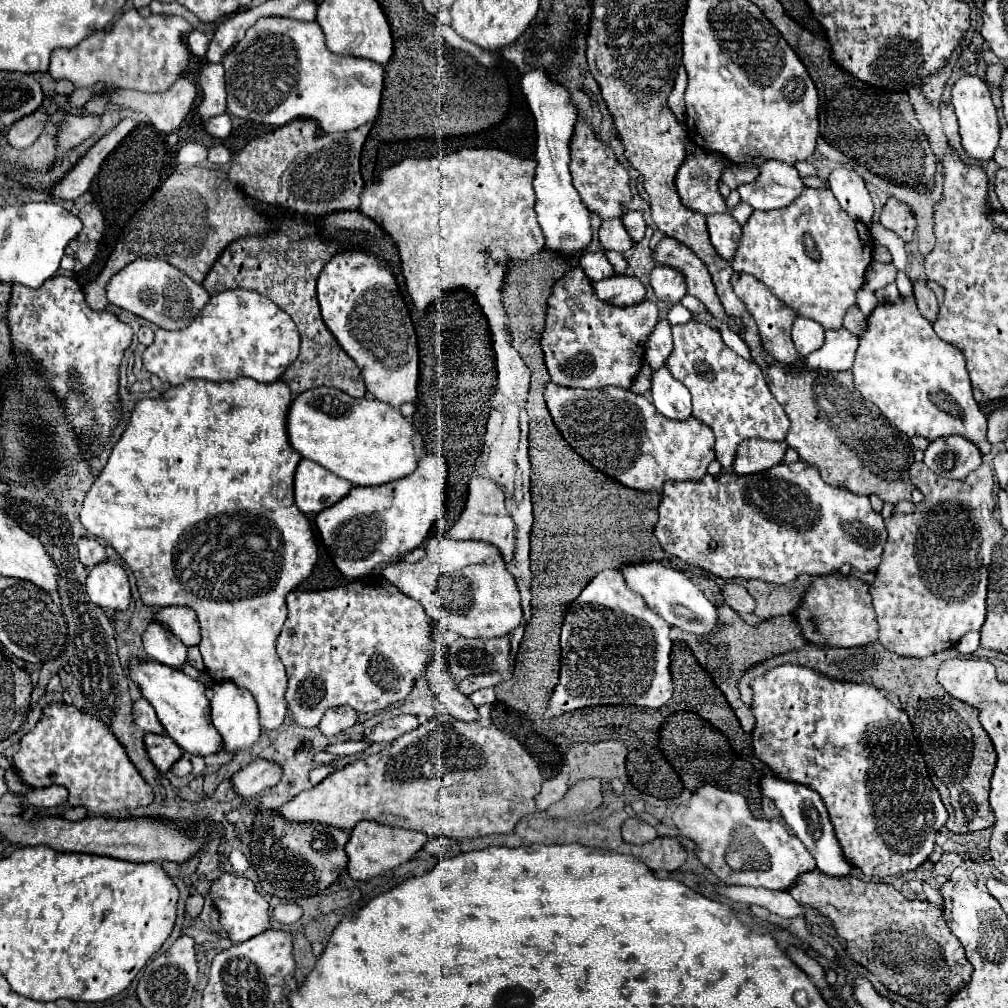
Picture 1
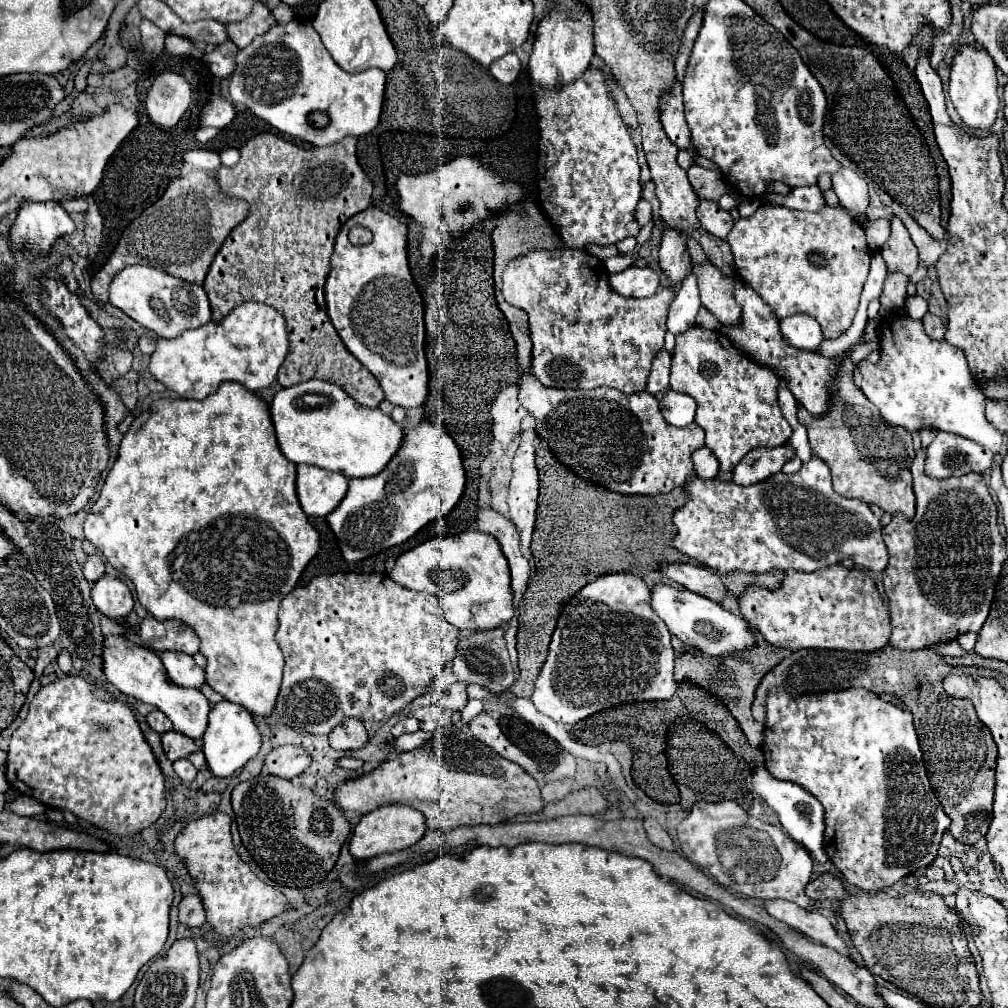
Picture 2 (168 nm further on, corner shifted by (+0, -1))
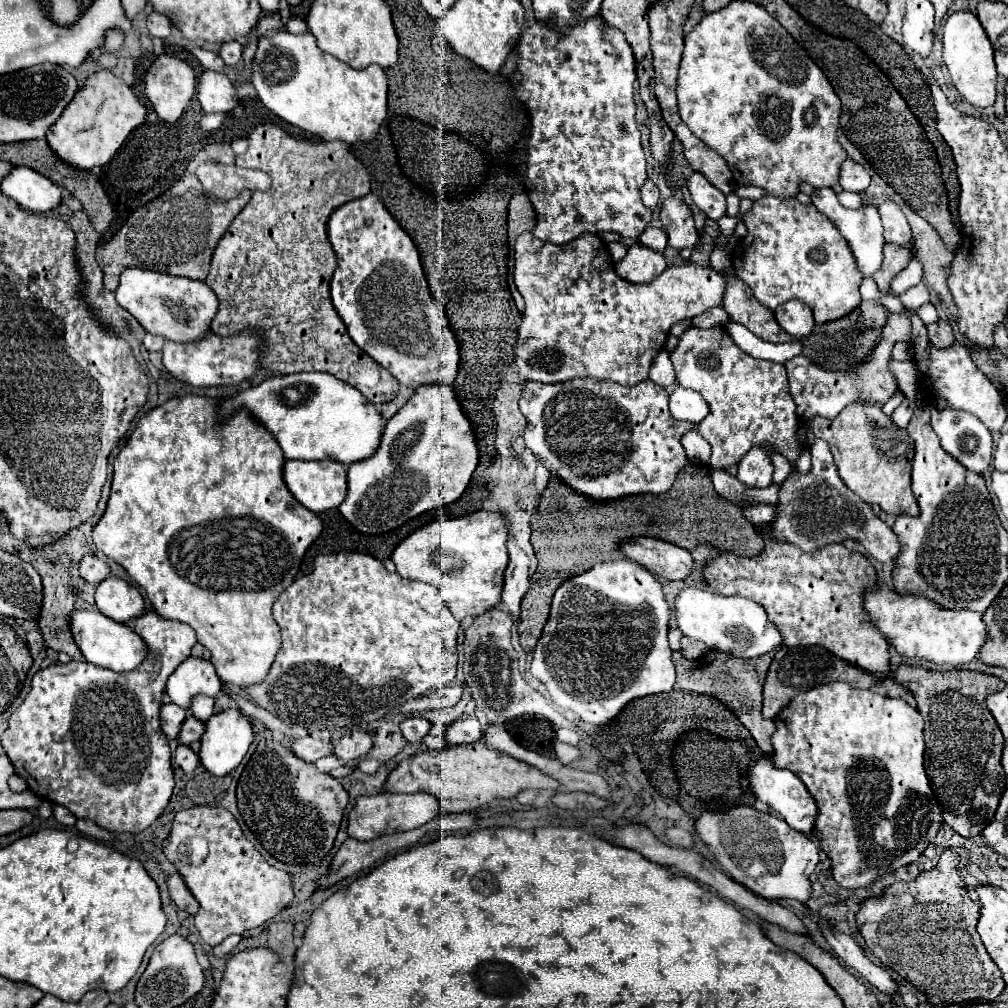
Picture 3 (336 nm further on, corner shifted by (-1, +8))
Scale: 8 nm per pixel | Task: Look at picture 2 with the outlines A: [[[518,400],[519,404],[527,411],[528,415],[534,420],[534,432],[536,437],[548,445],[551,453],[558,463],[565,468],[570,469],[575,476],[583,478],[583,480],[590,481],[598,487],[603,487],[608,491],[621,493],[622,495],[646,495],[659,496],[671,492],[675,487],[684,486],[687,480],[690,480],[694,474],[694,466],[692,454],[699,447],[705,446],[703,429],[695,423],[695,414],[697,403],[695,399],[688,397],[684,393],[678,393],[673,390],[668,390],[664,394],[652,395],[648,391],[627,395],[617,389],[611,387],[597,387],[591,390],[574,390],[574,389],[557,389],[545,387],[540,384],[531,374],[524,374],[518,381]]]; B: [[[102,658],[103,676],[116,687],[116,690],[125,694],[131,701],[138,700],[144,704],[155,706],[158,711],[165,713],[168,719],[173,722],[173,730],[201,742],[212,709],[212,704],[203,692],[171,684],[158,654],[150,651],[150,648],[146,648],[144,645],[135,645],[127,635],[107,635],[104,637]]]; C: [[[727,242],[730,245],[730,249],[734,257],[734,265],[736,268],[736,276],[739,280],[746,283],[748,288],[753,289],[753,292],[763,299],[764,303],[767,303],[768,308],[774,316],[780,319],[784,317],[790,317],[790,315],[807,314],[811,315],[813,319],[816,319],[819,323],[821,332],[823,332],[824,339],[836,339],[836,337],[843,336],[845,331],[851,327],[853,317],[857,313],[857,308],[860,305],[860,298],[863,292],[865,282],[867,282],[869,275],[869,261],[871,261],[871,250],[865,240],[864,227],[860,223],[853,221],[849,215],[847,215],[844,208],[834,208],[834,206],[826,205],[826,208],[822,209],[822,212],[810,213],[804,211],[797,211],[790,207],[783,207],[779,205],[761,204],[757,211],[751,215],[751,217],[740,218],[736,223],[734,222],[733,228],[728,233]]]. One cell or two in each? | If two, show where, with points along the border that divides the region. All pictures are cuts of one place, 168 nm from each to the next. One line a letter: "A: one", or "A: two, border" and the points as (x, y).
A: two, border (659, 397), (660, 412), (669, 424), (680, 427), (693, 422)
B: one
C: one

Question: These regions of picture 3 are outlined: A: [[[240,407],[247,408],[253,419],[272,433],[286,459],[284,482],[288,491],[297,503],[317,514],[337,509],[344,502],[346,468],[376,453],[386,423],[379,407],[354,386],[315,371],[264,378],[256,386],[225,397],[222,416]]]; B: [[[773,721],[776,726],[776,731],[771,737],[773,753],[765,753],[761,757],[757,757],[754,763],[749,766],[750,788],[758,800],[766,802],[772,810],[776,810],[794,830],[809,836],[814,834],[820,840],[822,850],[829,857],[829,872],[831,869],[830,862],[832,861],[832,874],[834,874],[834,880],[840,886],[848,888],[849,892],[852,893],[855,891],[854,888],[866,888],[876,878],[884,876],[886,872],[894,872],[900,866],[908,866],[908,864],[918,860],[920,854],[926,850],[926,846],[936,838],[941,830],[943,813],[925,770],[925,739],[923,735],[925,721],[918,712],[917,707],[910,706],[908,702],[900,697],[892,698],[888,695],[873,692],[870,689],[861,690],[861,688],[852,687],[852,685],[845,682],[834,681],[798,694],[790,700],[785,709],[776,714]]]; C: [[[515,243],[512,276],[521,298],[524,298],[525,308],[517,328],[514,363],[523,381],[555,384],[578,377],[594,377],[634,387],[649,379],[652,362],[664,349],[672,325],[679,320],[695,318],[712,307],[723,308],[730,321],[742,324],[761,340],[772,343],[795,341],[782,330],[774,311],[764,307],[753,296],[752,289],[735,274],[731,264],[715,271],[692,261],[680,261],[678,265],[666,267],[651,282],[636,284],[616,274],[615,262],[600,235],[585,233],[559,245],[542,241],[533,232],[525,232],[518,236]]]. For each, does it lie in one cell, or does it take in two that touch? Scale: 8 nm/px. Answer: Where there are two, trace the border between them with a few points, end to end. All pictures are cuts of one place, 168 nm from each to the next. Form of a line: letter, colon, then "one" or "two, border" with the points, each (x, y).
A: two, border (286, 459), (335, 459), (346, 467)
B: two, border (771, 754), (772, 762), (777, 767), (789, 769), (804, 784), (817, 805), (813, 833)
C: two, border (717, 272), (726, 283), (722, 294), (721, 306)

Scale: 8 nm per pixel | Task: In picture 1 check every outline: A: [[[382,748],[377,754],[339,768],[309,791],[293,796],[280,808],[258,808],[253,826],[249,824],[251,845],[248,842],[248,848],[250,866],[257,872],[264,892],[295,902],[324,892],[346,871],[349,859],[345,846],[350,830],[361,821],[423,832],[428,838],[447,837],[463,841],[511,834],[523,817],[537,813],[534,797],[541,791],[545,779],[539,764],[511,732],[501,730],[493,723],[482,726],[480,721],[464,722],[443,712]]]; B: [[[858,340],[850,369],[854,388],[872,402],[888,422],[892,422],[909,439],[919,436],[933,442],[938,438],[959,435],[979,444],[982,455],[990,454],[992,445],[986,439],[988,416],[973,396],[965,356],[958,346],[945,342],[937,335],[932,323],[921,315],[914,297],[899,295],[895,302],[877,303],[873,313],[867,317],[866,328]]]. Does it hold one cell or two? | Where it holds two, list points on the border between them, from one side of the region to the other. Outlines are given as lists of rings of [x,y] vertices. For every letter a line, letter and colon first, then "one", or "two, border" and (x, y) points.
A: two, border (275, 809), (291, 823), (317, 822), (325, 826), (337, 827), (349, 833)
B: one

